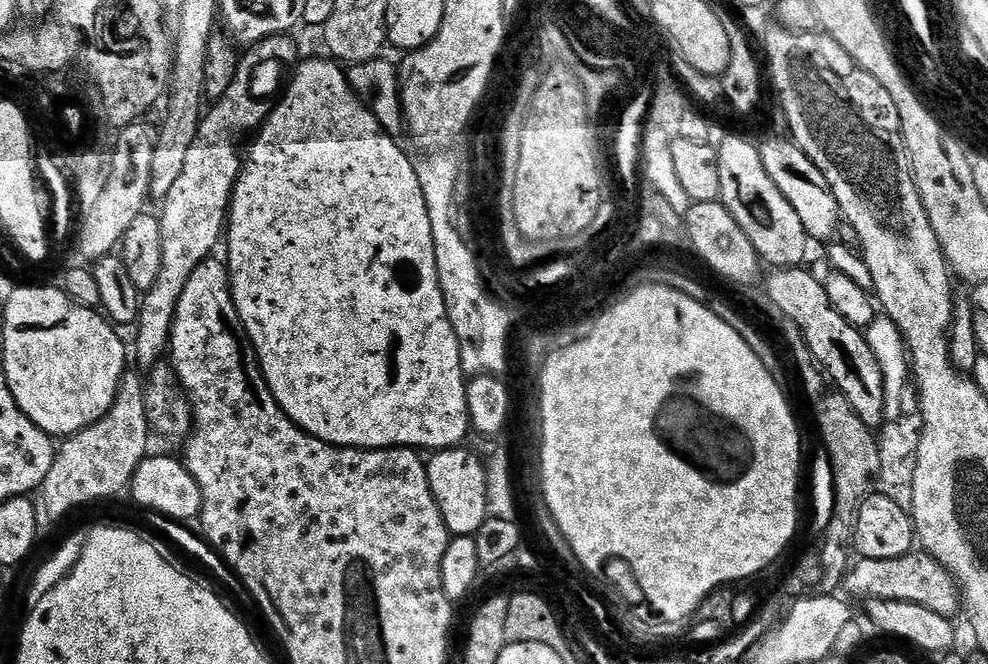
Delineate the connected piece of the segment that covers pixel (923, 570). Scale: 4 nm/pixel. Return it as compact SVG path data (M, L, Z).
M911 552L898 558L866 558L853 567L854 586L867 599L896 600L914 603L947 618L960 608L960 596L954 590L945 567L925 552Z

